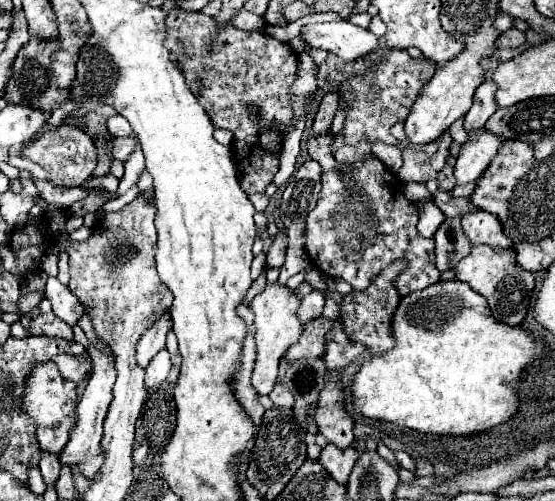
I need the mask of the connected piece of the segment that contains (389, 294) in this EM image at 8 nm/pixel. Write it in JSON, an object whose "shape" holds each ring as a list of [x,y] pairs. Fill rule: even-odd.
{"shape":[[[405,258],[398,259],[392,263],[375,281],[369,283],[365,291],[353,291],[351,295],[345,295],[341,317],[343,317],[343,331],[351,341],[363,343],[371,353],[385,353],[393,347],[391,339],[391,315],[395,307],[399,305],[399,293],[395,289],[395,282],[401,271],[407,268],[409,262]]]}

